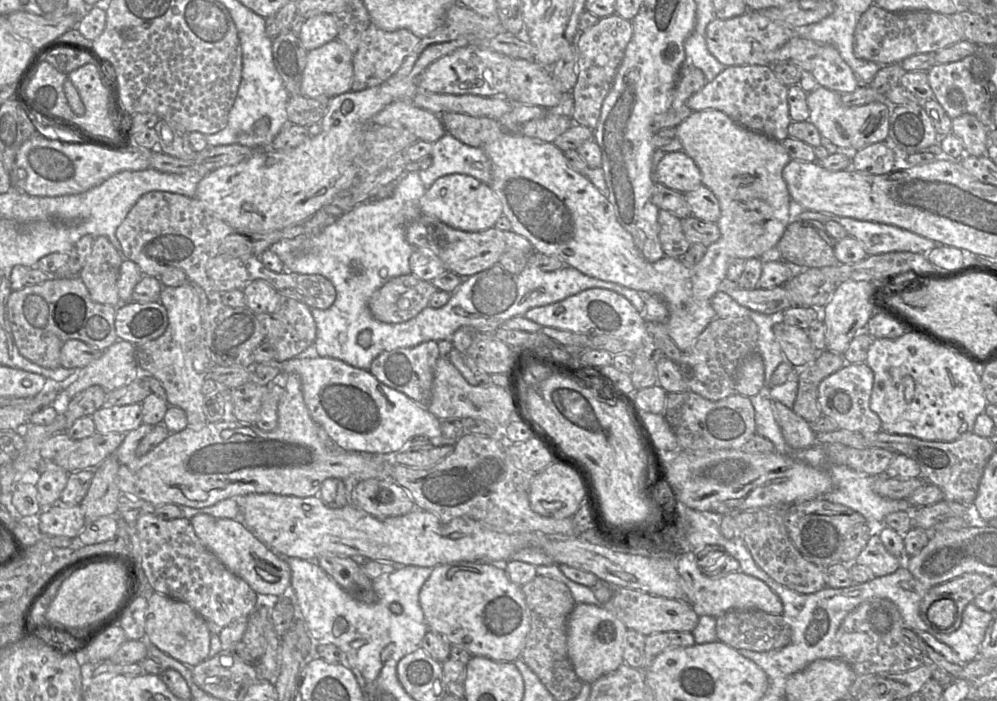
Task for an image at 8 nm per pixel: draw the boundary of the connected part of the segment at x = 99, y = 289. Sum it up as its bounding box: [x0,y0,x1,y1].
[79,237,123,307]

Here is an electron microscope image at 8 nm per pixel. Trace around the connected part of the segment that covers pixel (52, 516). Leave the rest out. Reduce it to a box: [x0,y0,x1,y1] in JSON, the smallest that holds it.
[38,503,86,537]

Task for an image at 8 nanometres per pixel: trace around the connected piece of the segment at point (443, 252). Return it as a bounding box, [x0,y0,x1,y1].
[406,215,534,278]

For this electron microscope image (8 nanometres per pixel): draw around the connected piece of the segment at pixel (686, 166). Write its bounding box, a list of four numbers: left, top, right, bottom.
[656,150,702,193]

